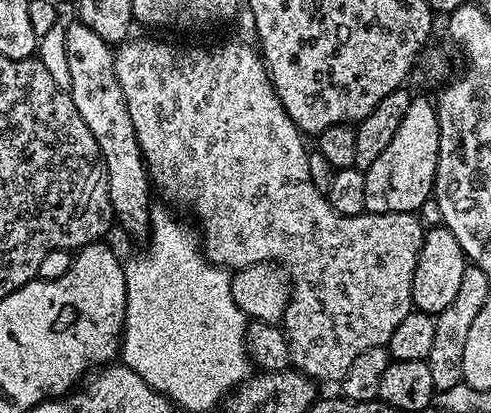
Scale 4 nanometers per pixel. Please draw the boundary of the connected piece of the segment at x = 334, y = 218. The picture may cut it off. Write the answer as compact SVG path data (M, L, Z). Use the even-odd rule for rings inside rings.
M129 38L115 49L114 70L118 86L122 86L126 110L130 110L130 122L134 122L134 134L138 138L140 153L144 155L151 187L155 191L157 188L161 198L169 200L164 201L169 205L189 204L192 207L192 212L200 223L198 236L202 241L204 256L212 264L235 270L269 263L283 269L290 281L290 299L284 311L282 327L284 337L288 339L288 359L291 367L317 382L323 380L339 382L346 374L346 370L350 370L350 362L354 362L354 358L358 358L362 350L385 347L390 334L394 334L394 326L398 326L398 322L402 322L402 318L406 318L406 314L413 311L414 266L422 248L426 228L425 225L420 225L421 217L411 212L365 212L362 216L343 216L332 209L327 195L320 192L318 186L314 186L314 182L310 182L309 145L304 145L305 137L290 118L290 114L286 114L274 90L261 53L253 45L252 48L240 40L212 44L209 48L179 48L176 44L159 44L156 40Z

